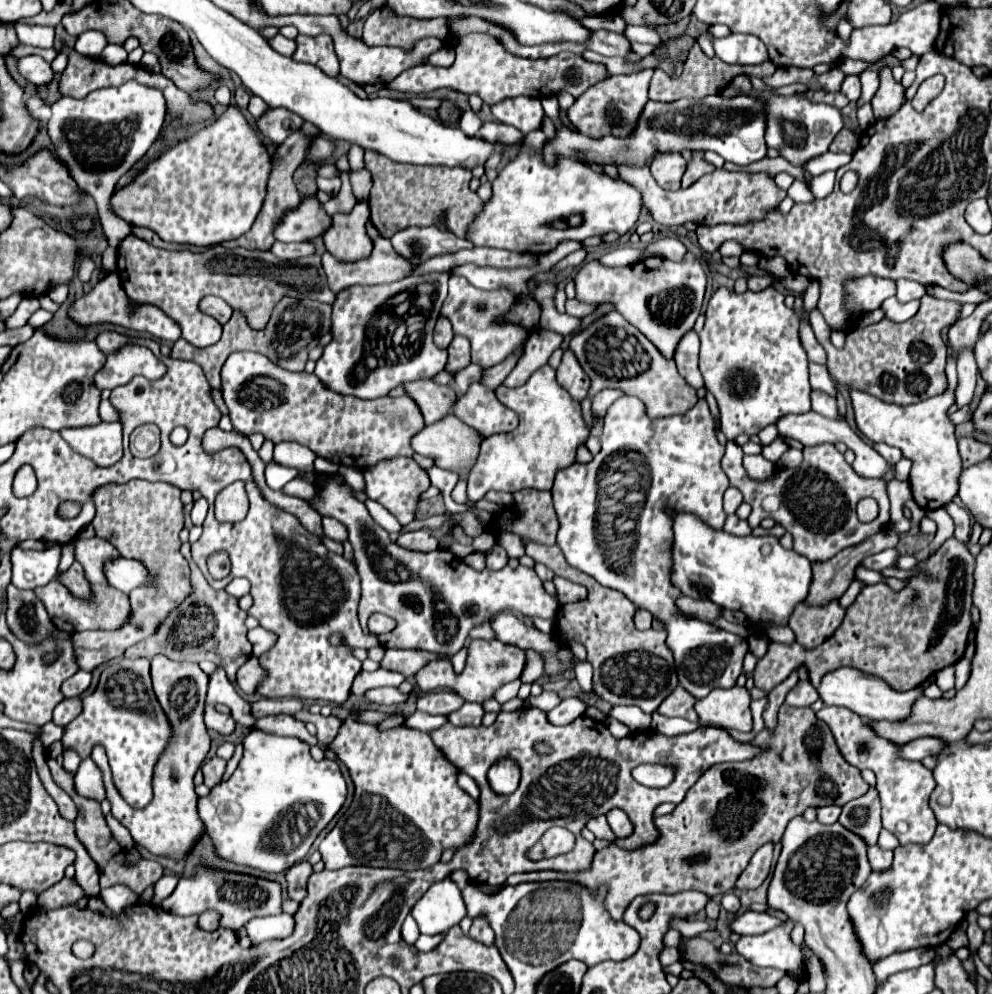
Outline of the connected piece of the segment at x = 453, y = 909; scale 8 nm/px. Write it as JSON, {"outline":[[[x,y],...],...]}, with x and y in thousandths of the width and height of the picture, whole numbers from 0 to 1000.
{"outline":[[[455,881],[439,887],[418,909],[418,915],[414,915],[424,940],[447,940],[461,932],[469,920],[471,913],[467,909],[467,899]]]}

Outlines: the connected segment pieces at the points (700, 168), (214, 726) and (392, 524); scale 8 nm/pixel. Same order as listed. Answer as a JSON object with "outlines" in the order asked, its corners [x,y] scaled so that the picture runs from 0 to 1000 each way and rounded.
{"outlines":[[[[699,153],[699,161],[693,165],[693,173],[689,177],[689,187],[697,187],[703,183],[707,177],[721,173],[721,167],[713,165],[709,161],[709,153]]],[[[209,708],[207,712],[207,728],[213,734],[219,734],[221,738],[235,738],[237,734],[237,724],[233,722],[233,718],[221,718],[215,710]]],[[[368,503],[368,509],[370,509],[372,517],[376,519],[376,523],[378,523],[384,531],[388,531],[390,535],[402,535],[402,533],[404,533],[404,527],[400,525],[400,521],[398,521],[390,511],[386,511],[382,505],[378,505],[378,503]]]]}

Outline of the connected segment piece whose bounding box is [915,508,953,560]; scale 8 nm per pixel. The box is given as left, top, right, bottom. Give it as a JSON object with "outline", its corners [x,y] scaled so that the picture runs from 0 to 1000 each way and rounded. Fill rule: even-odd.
{"outline":[[[951,511],[934,513],[934,521],[939,521],[939,523],[945,527],[945,537],[943,537],[943,543],[936,547],[936,551],[932,551],[932,553],[928,553],[928,555],[922,557],[924,563],[934,561],[934,557],[943,555],[943,551],[945,551],[951,543],[955,543],[955,541],[961,539],[961,523],[959,523],[959,519],[957,519]]]}

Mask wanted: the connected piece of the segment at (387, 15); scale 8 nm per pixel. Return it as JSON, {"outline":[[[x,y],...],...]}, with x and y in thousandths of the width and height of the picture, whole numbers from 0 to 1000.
{"outline":[[[384,6],[370,16],[366,26],[366,40],[370,44],[388,44],[414,50],[424,38],[447,36],[447,32],[451,32],[447,20],[449,18],[422,20],[414,16],[402,16],[398,10]]]}

